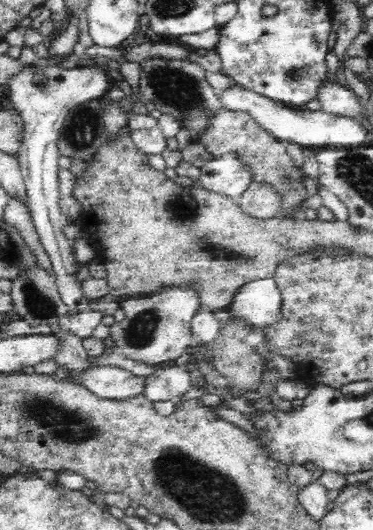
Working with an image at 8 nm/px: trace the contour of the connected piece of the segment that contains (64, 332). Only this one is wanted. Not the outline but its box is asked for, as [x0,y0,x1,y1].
[51,325,93,373]

